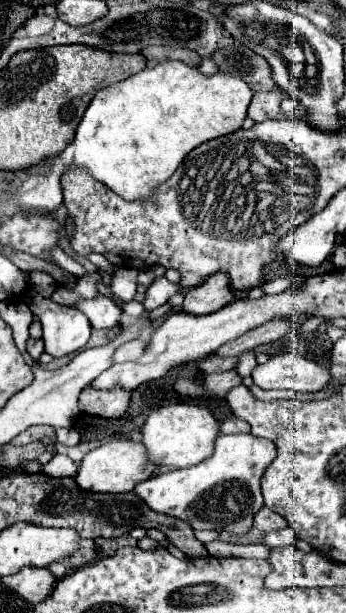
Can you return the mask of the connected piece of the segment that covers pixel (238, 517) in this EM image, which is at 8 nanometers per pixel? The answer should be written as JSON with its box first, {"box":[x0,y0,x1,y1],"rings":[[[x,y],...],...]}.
{"box":[134,434,276,536],"rings":[[[220,434],[214,454],[190,468],[172,470],[140,482],[134,492],[154,512],[188,522],[194,530],[220,530],[230,536],[246,536],[252,528],[256,512],[264,506],[260,494],[260,478],[276,456],[270,440],[252,434]]]}

